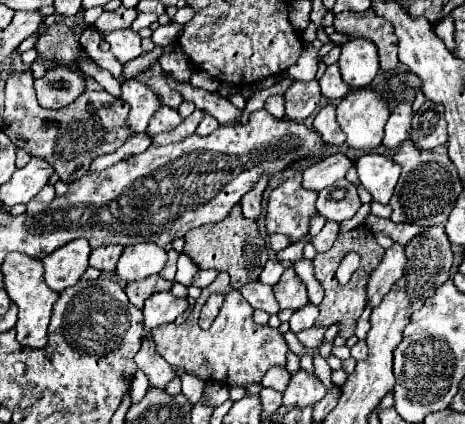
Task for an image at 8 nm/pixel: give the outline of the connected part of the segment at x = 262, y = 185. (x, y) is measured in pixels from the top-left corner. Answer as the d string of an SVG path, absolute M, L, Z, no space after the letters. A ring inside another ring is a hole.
M260 175L260 179L254 183L254 187L248 191L248 195L244 195L240 199L240 207L242 207L242 213L244 217L248 219L256 219L260 215L260 203L262 203L262 191L266 189L266 183L268 183L268 175Z

